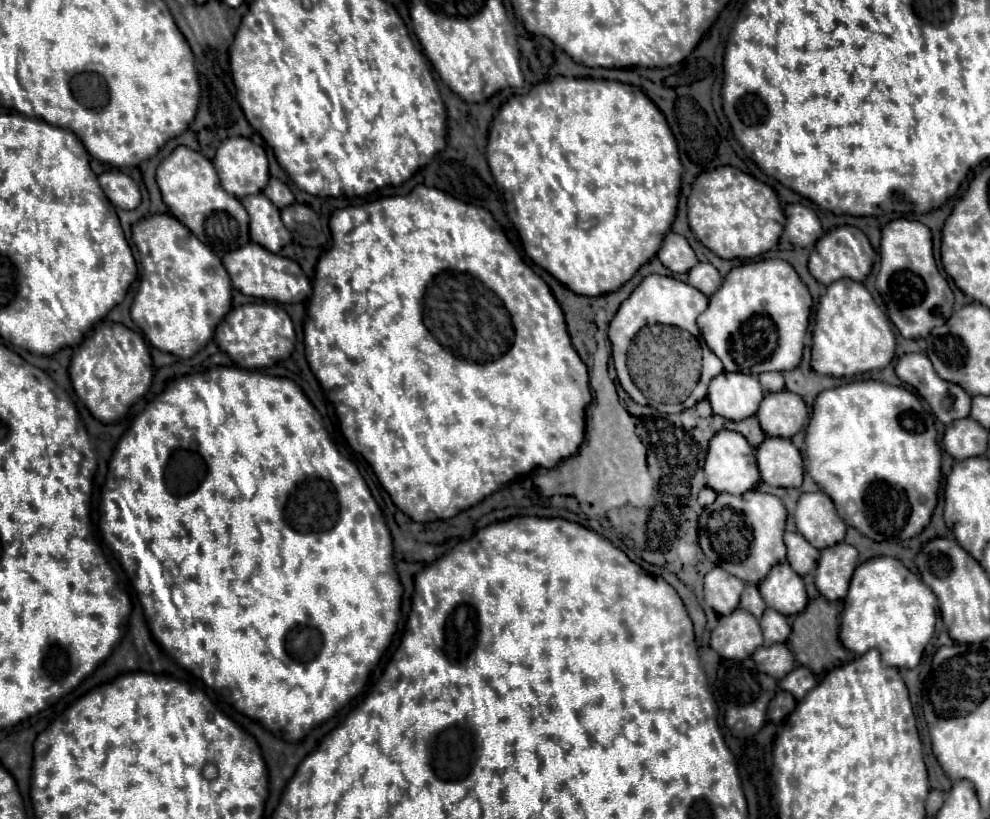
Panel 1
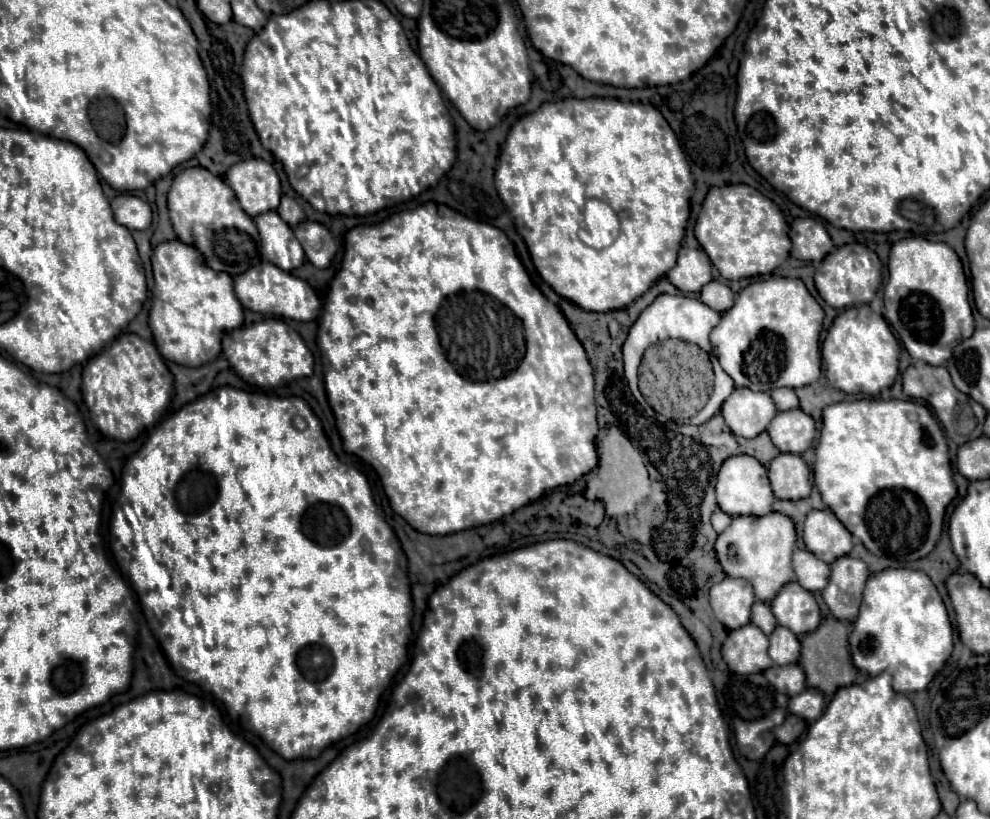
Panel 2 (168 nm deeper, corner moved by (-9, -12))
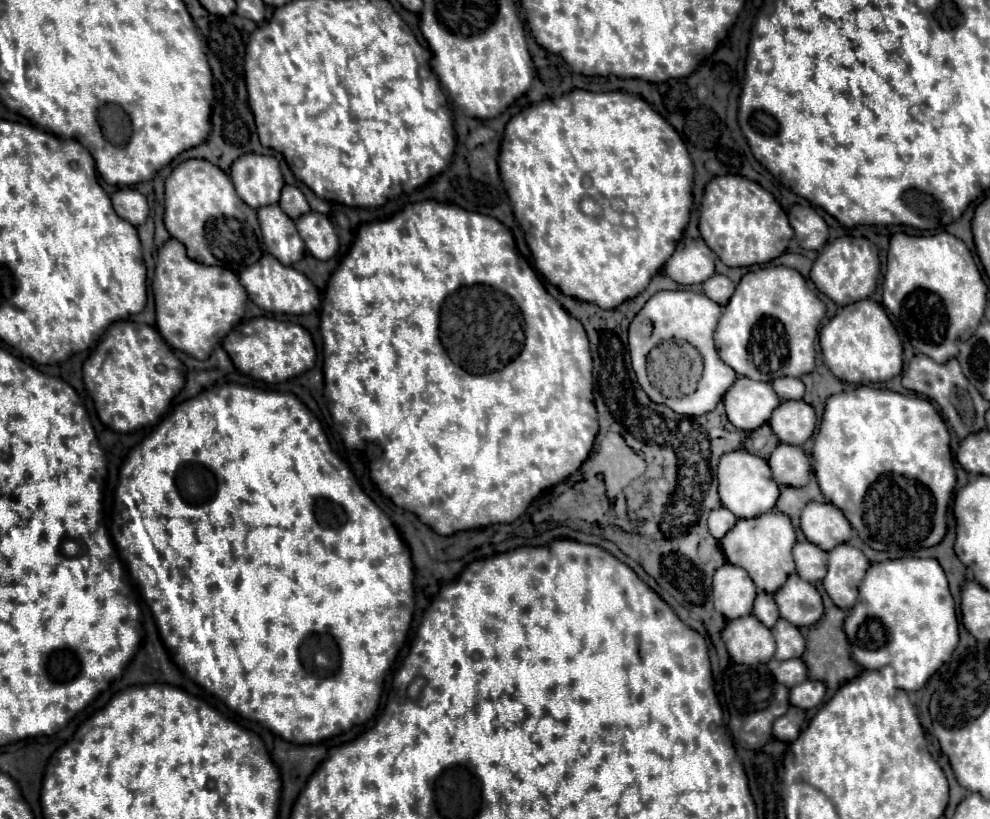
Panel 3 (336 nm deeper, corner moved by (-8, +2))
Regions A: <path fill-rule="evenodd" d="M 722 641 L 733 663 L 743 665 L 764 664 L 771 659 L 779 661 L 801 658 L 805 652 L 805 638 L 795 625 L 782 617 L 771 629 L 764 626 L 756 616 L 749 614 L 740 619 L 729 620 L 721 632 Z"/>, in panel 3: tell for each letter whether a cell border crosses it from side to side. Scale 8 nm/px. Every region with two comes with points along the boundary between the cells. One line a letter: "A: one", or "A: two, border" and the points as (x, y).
A: two, border (771, 629), (772, 639), (775, 644), (773, 658)

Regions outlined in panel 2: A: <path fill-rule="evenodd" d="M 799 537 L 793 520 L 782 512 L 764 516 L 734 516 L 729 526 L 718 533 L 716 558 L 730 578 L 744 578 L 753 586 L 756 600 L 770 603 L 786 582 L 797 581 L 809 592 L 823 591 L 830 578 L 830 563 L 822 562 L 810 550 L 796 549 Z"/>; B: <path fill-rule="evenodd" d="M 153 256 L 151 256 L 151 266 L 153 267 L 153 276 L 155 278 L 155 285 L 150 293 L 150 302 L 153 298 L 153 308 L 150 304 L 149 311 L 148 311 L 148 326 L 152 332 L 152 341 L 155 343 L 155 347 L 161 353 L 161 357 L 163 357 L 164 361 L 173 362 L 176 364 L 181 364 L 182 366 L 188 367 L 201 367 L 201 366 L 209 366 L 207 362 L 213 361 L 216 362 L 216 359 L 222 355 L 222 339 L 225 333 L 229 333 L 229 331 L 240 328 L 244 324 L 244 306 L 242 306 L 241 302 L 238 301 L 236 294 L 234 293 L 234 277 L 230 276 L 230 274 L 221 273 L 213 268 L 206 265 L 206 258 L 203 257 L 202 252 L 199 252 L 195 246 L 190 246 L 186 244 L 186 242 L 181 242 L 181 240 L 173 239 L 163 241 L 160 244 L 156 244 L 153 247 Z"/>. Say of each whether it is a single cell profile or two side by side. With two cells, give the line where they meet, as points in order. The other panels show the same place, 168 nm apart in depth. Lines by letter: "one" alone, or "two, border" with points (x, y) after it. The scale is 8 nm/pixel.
A: two, border (795, 548), (791, 555), (791, 565), (796, 580)
B: one

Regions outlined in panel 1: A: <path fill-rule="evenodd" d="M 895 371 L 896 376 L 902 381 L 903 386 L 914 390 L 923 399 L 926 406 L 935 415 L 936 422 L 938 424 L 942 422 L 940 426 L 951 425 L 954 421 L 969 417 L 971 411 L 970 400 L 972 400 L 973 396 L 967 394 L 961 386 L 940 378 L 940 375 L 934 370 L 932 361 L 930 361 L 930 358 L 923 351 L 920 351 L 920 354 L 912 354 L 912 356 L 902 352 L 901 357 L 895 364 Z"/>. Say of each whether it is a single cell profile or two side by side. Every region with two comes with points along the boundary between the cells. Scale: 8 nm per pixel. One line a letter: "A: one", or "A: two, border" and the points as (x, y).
A: one

